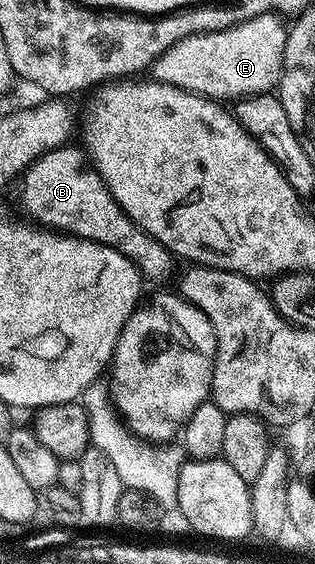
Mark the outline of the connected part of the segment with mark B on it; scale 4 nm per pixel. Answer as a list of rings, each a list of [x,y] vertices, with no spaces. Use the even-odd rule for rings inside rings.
[[[75,144],[58,146],[56,150],[50,150],[42,154],[38,160],[27,167],[21,175],[23,191],[19,198],[23,201],[23,210],[28,214],[26,217],[32,223],[43,228],[50,228],[52,231],[69,234],[72,238],[84,238],[97,244],[105,244],[124,256],[139,270],[144,279],[155,282],[163,282],[167,278],[167,273],[171,270],[173,255],[163,247],[153,236],[149,236],[124,210],[122,210],[111,195],[109,188],[103,177],[101,177],[94,165],[89,161],[88,155],[82,149],[79,150]]]

